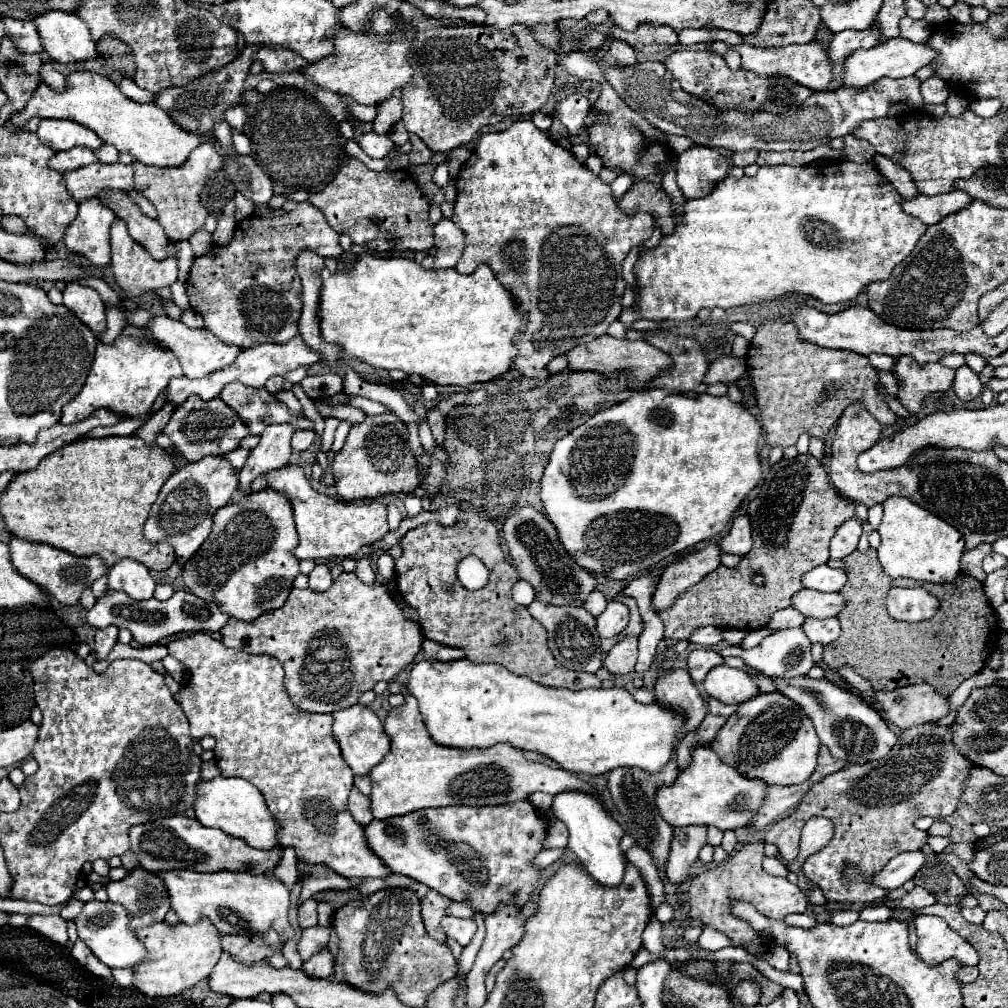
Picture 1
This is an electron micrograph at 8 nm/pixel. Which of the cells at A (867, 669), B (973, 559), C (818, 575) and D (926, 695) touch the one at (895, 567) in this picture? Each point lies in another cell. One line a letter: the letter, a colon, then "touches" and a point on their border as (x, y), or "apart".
A: touches (908, 577)
B: touches (960, 562)
C: apart
D: apart

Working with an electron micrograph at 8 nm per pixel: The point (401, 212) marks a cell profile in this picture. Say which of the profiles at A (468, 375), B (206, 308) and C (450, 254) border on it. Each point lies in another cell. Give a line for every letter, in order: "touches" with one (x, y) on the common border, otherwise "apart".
A: touches (380, 254)
B: touches (324, 216)
C: touches (433, 235)

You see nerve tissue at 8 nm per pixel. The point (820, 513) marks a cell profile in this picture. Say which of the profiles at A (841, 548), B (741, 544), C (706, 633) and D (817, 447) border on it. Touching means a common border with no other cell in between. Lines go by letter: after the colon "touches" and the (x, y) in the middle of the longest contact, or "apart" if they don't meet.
A: touches (835, 534)
B: touches (749, 520)
C: touches (706, 626)
D: touches (815, 458)

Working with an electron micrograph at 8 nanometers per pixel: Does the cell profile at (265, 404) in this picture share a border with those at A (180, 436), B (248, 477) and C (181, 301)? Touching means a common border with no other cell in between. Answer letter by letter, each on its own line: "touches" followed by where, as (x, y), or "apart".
A: touches (236, 412)
B: touches (278, 424)
C: apart

